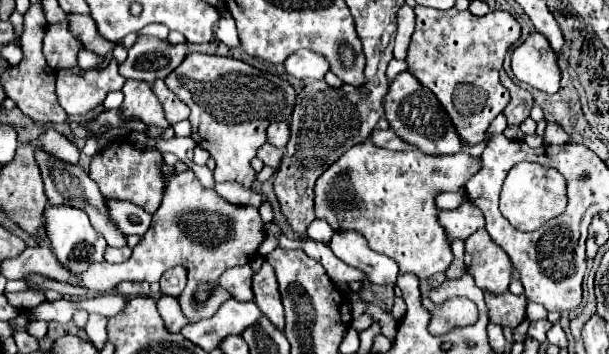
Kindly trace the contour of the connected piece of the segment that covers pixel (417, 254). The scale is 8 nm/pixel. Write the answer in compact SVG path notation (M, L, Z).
M374 143L354 145L336 163L332 163L316 181L316 217L326 219L334 231L354 229L368 239L368 245L394 259L400 267L400 275L414 273L418 279L428 279L434 273L444 273L454 255L448 235L438 223L436 197L442 191L462 191L466 181L480 169L480 159L472 159L468 153L454 155L426 155L422 151L388 151Z

